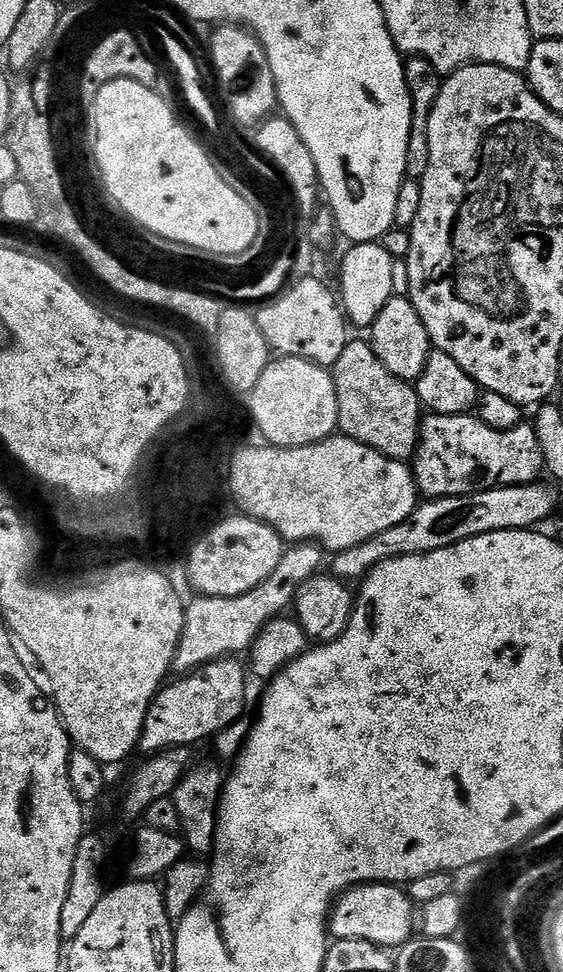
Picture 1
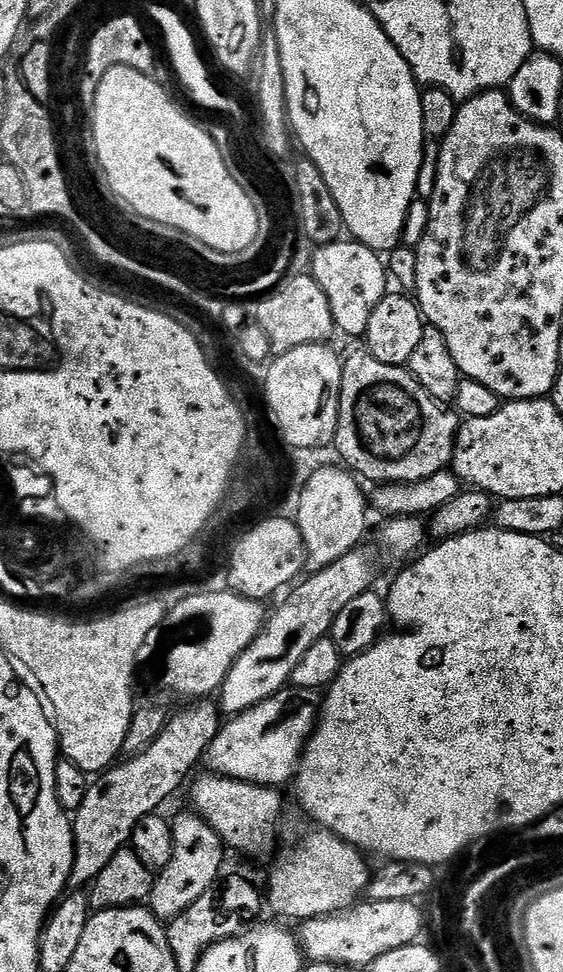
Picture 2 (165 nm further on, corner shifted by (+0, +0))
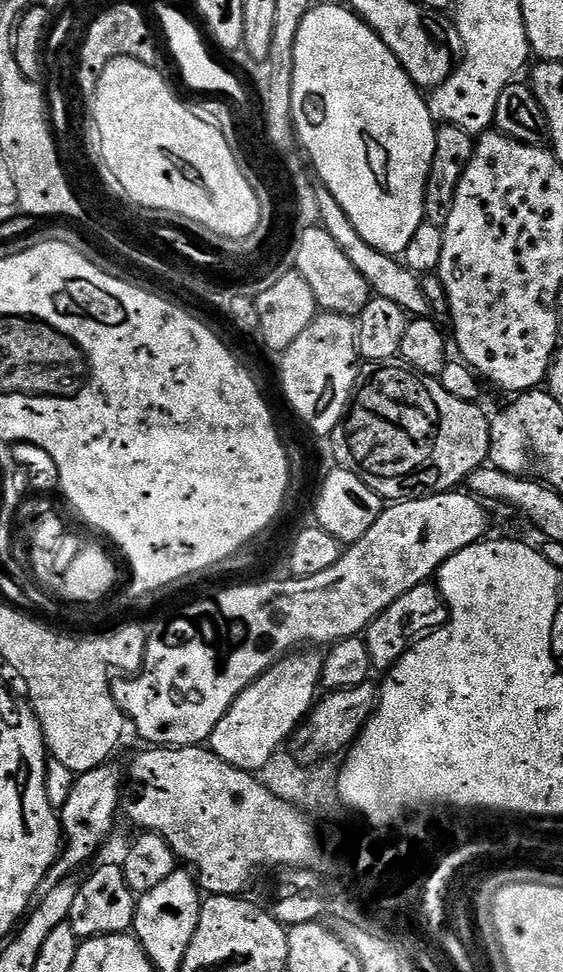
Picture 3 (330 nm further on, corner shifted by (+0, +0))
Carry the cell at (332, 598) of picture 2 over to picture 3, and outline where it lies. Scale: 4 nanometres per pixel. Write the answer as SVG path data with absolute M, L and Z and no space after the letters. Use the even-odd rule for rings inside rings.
M297 650L267 668L242 694L238 694L230 710L214 726L210 751L230 766L255 774L266 765L275 752L281 751L284 739L305 723L317 703L316 688L321 687L320 675L324 656L316 650Z

